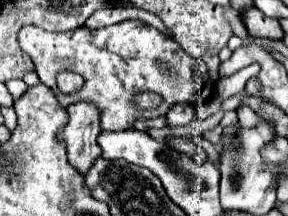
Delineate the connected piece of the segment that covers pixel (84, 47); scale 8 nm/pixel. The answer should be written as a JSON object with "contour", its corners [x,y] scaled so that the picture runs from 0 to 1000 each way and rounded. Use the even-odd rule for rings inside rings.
{"contour":[[[424,97],[410,116],[382,116],[382,125],[361,125],[361,134],[306,134],[306,125],[271,125],[271,134],[250,134],[250,144],[229,144],[229,153],[167,153],[153,134],[132,134],[132,125],[83,125],[69,144],[69,218],[90,236],[90,255],[104,255],[125,329],[132,329],[132,356],[139,375],[174,403],[174,421],[194,440],[194,458],[208,468],[215,495],[236,495],[250,477],[271,477],[271,468],[306,468],[319,486],[333,486],[333,505],[347,514],[347,597],[354,606],[431,606],[431,597],[458,597],[465,588],[465,560],[479,551],[535,551],[535,542],[569,542],[597,486],[611,477],[667,477],[684,486],[691,477],[729,463],[743,440],[747,384],[722,370],[722,338],[715,338],[715,301],[701,273],[681,273],[667,255],[653,255],[611,190],[597,190],[583,162],[556,153],[549,134],[521,125],[521,116],[500,116],[486,97]],[[542,273],[569,273],[618,347],[639,347],[639,384],[625,375],[604,375],[576,347],[563,347],[542,310]],[[208,329],[257,329],[257,338],[278,338],[292,356],[292,403],[271,421],[271,431],[250,431],[250,440],[215,440],[194,403],[194,338]],[[479,421],[535,421],[549,440],[563,440],[569,458],[569,495],[549,495],[549,505],[528,505],[528,514],[486,514],[472,505],[458,477],[451,477],[451,449]]]}

